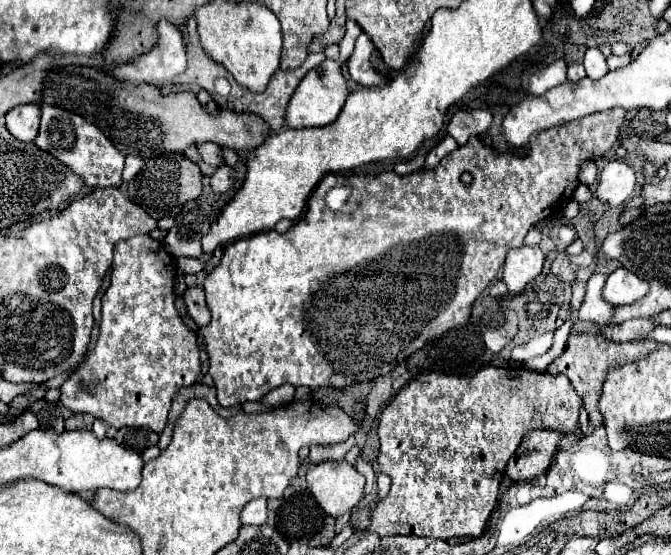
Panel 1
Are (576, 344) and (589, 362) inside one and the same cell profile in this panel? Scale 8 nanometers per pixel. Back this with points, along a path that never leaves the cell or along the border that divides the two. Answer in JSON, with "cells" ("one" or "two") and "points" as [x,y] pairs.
{"cells":"one","points":[[582,354]]}

